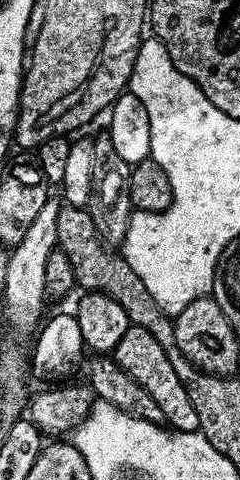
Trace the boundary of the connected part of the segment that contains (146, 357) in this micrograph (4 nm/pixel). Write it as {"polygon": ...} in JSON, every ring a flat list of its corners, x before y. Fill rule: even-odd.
{"polygon":[[131,324,128,330,124,330,124,338,116,342,112,358,121,366,129,376,148,394,152,394,152,399,164,410,166,424,171,429,179,432,196,432,200,429,200,417,196,415,196,406,192,406,192,398,188,398,188,390,180,378,176,378,176,370,172,370,172,362,168,362,168,354,164,354,164,346,144,330,144,326]]}

